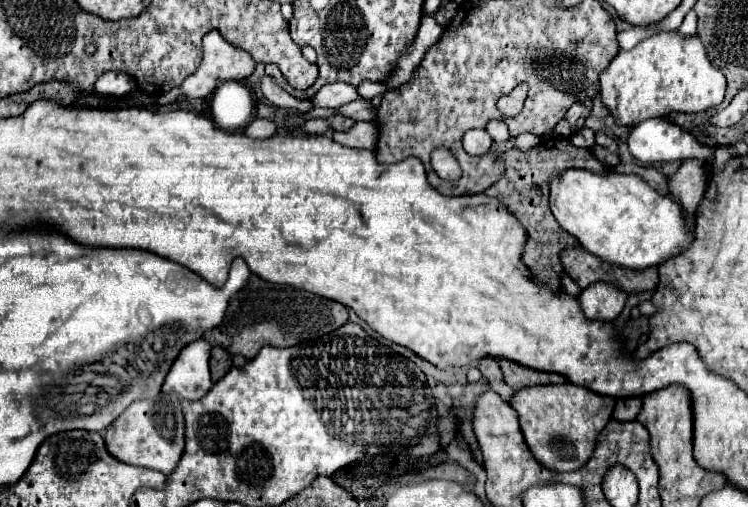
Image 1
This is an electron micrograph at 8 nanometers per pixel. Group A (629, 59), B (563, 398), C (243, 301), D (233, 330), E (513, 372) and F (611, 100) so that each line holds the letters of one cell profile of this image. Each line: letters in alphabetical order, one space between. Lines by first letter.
A F
B
C D
E

